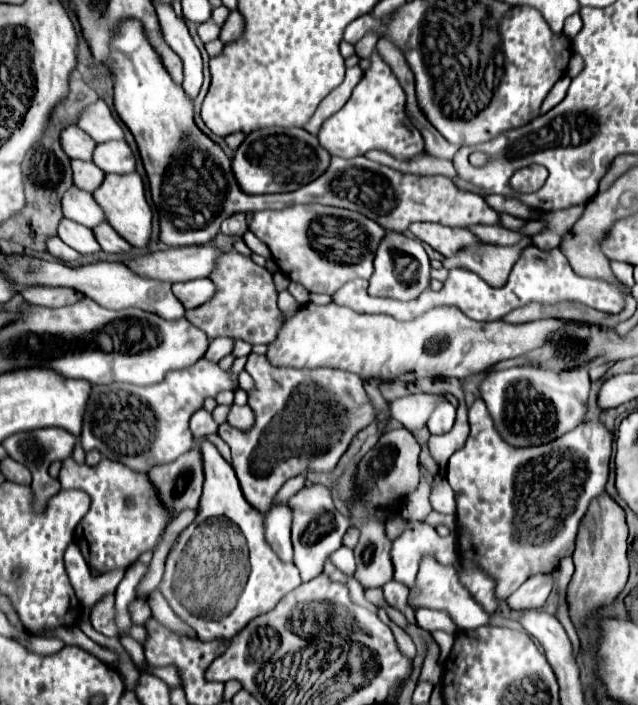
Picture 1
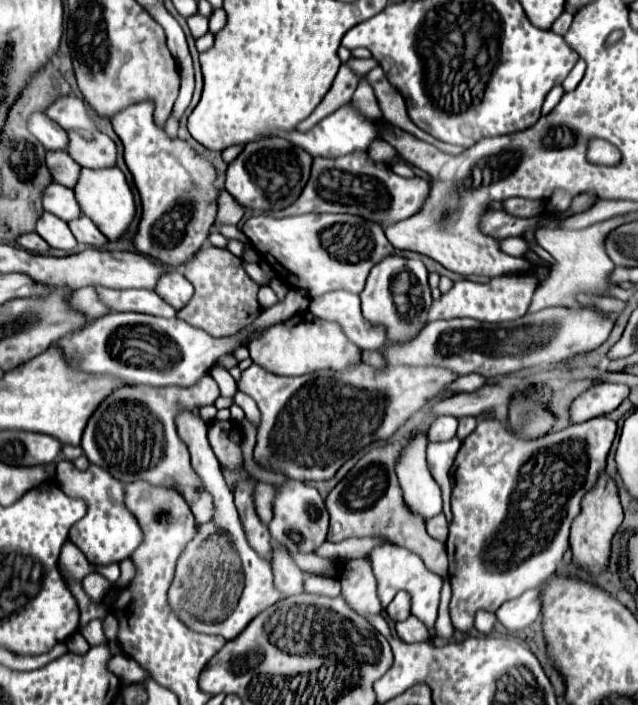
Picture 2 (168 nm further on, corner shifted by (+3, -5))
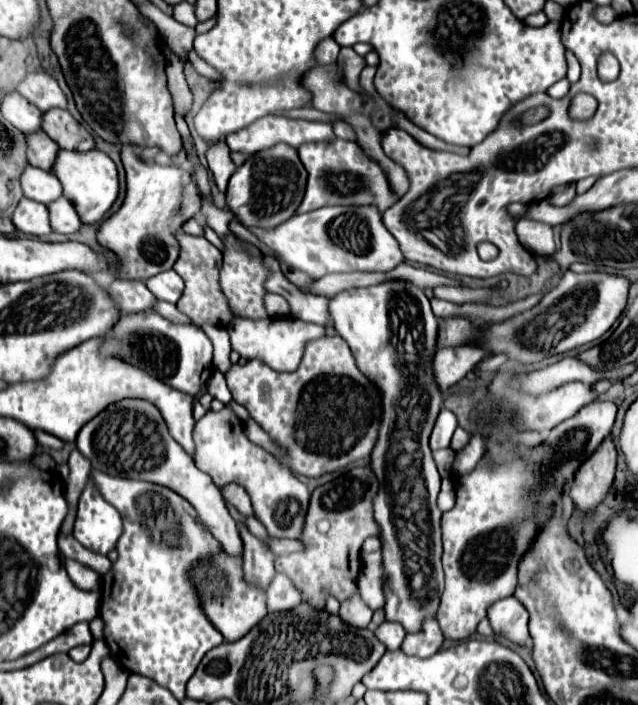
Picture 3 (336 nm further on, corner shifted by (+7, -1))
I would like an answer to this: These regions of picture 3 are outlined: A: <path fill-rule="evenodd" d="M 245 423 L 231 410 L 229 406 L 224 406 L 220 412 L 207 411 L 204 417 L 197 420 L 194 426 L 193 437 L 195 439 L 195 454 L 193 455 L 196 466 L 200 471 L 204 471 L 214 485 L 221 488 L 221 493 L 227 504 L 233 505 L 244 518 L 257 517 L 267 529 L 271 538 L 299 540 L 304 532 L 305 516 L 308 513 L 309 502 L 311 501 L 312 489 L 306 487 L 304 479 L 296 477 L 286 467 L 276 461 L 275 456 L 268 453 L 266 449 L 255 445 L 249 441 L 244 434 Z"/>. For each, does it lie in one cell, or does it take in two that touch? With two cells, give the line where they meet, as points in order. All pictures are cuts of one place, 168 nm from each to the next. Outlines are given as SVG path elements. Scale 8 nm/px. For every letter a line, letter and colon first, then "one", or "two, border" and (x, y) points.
A: two, border (220, 487), (229, 481), (239, 484), (249, 496), (254, 515)

